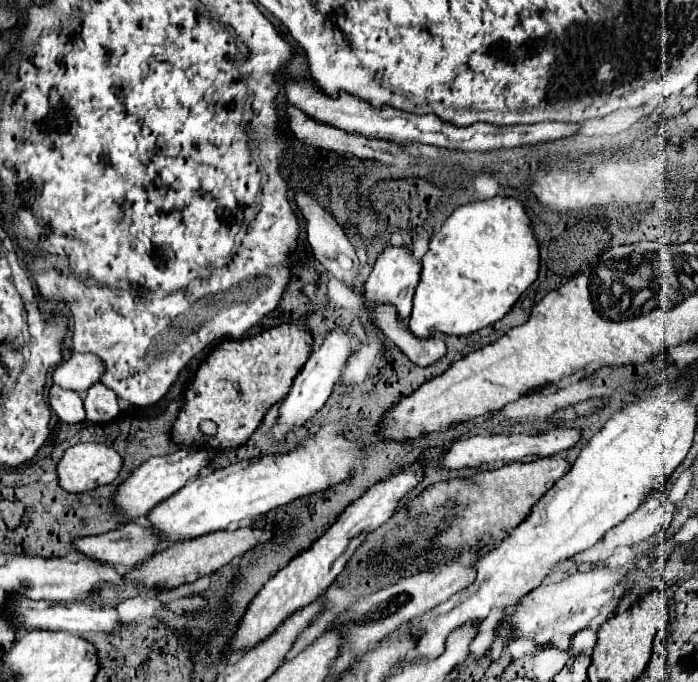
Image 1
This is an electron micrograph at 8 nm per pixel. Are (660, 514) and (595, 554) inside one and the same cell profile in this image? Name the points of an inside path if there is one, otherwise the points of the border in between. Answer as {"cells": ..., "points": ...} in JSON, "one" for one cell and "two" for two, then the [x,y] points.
{"cells":"one","points":[[627,531]]}

